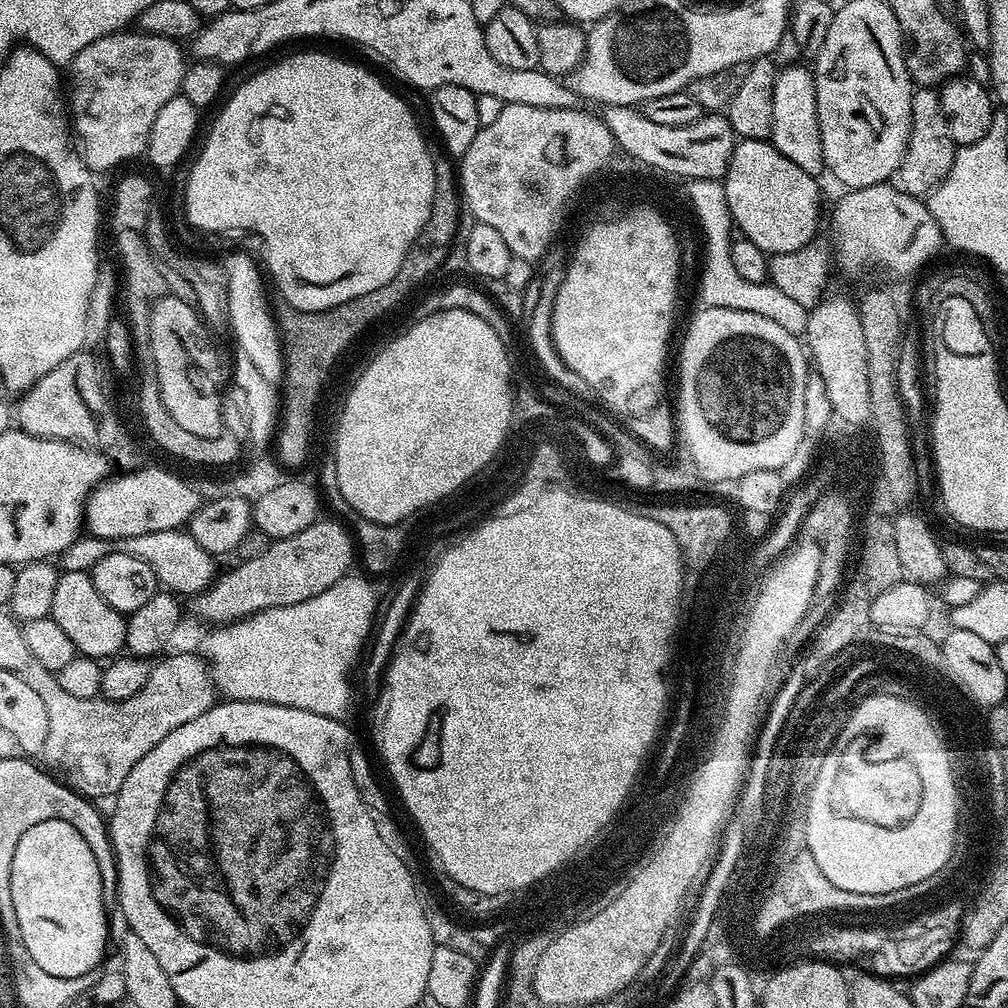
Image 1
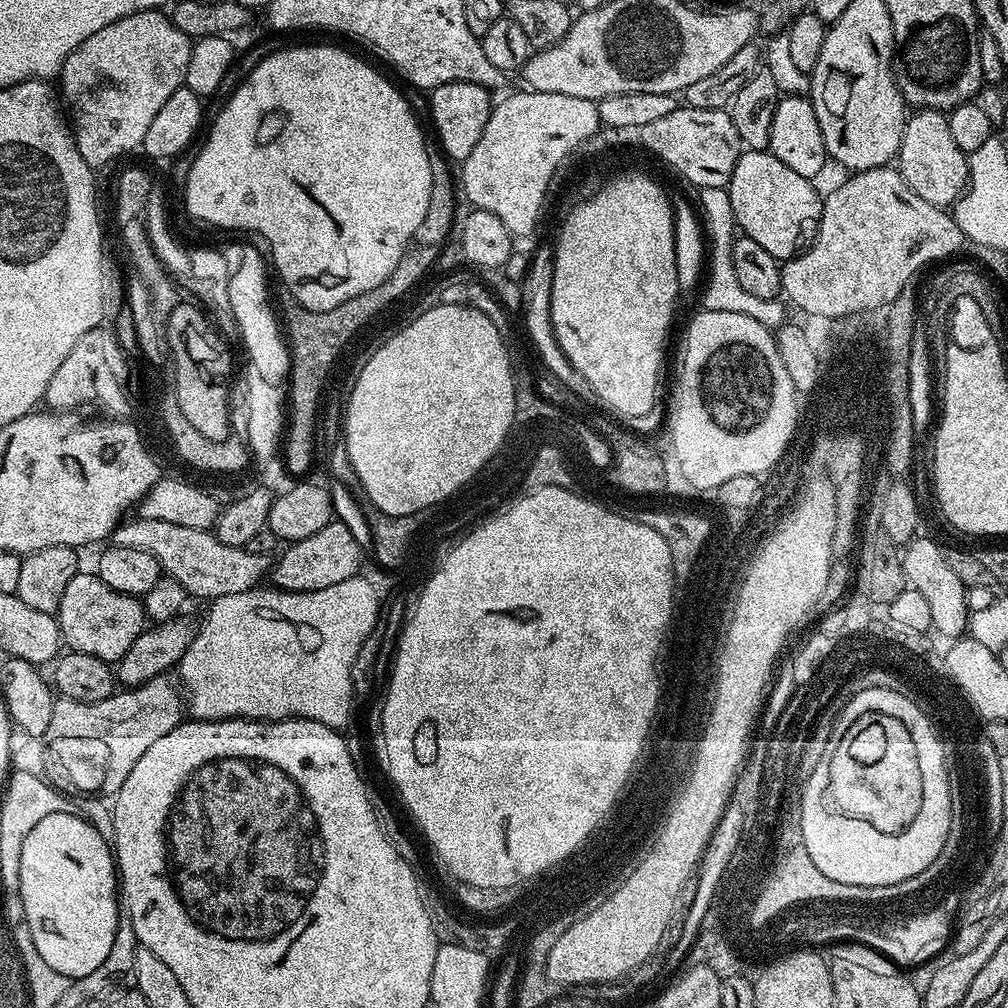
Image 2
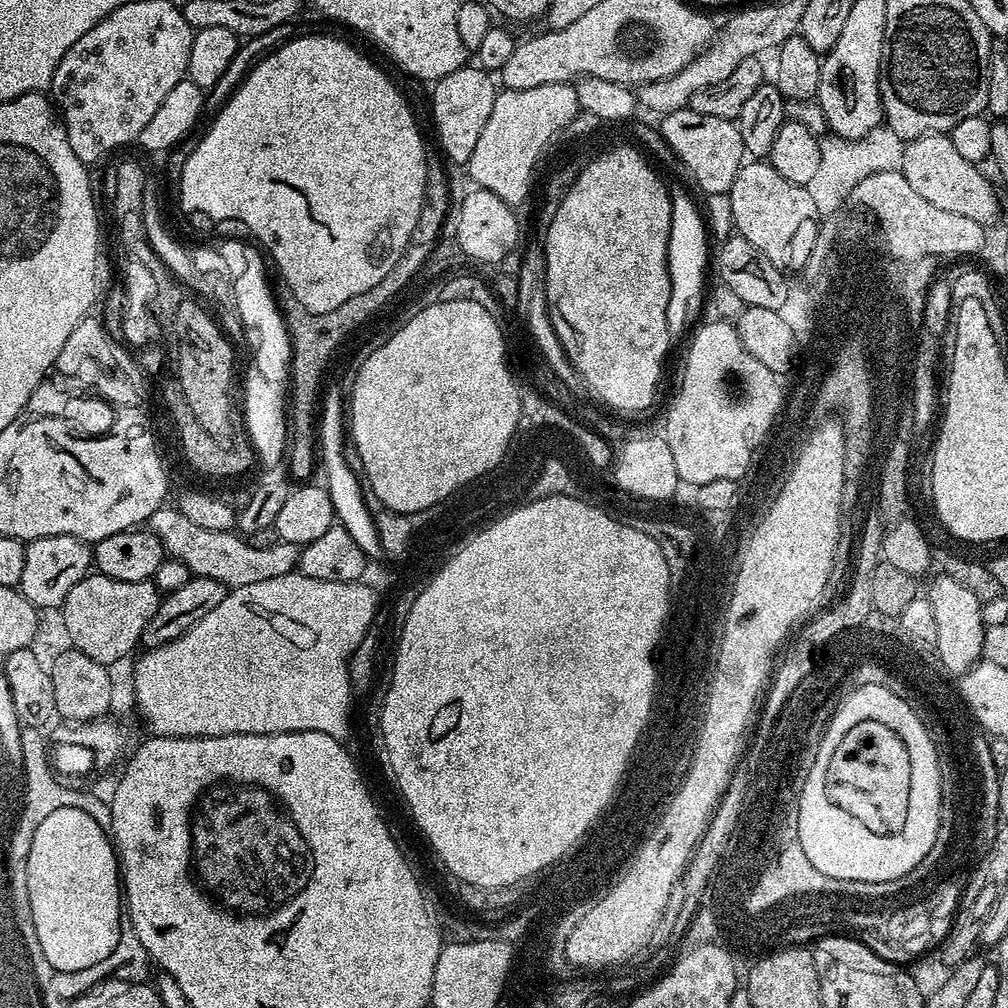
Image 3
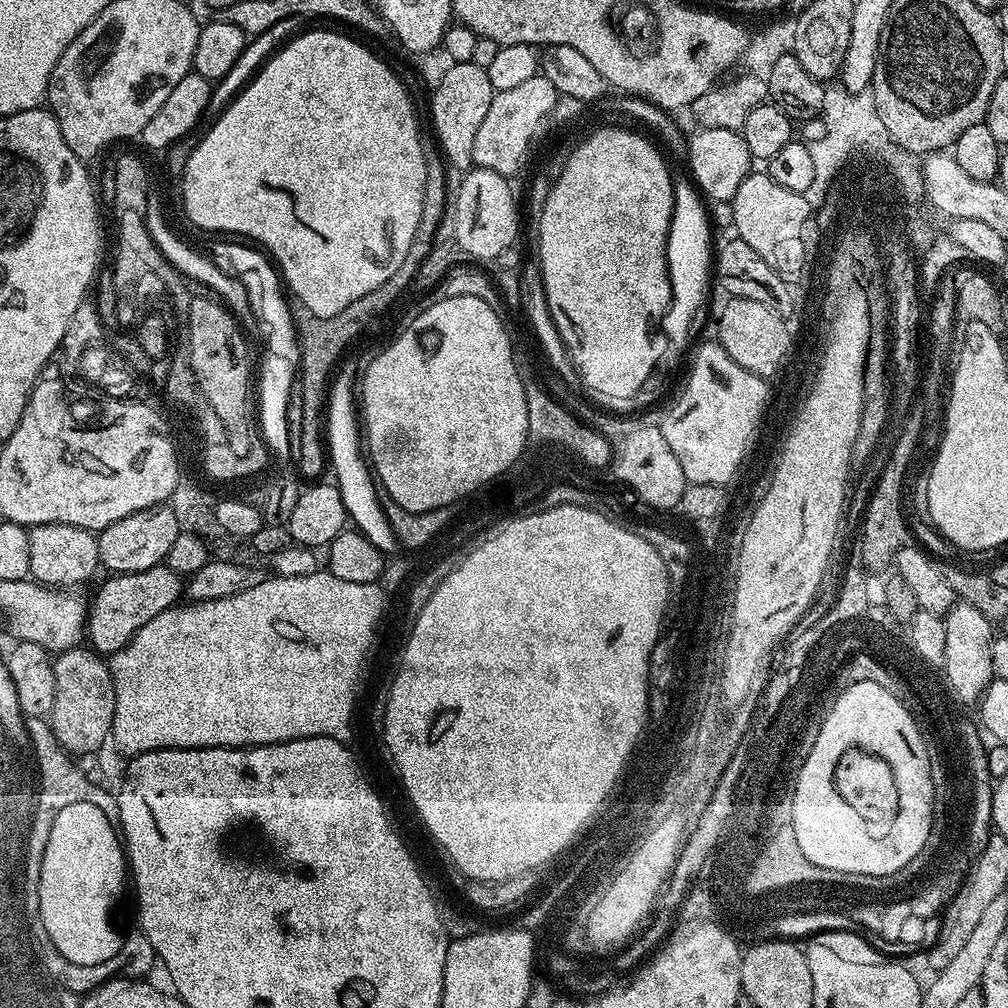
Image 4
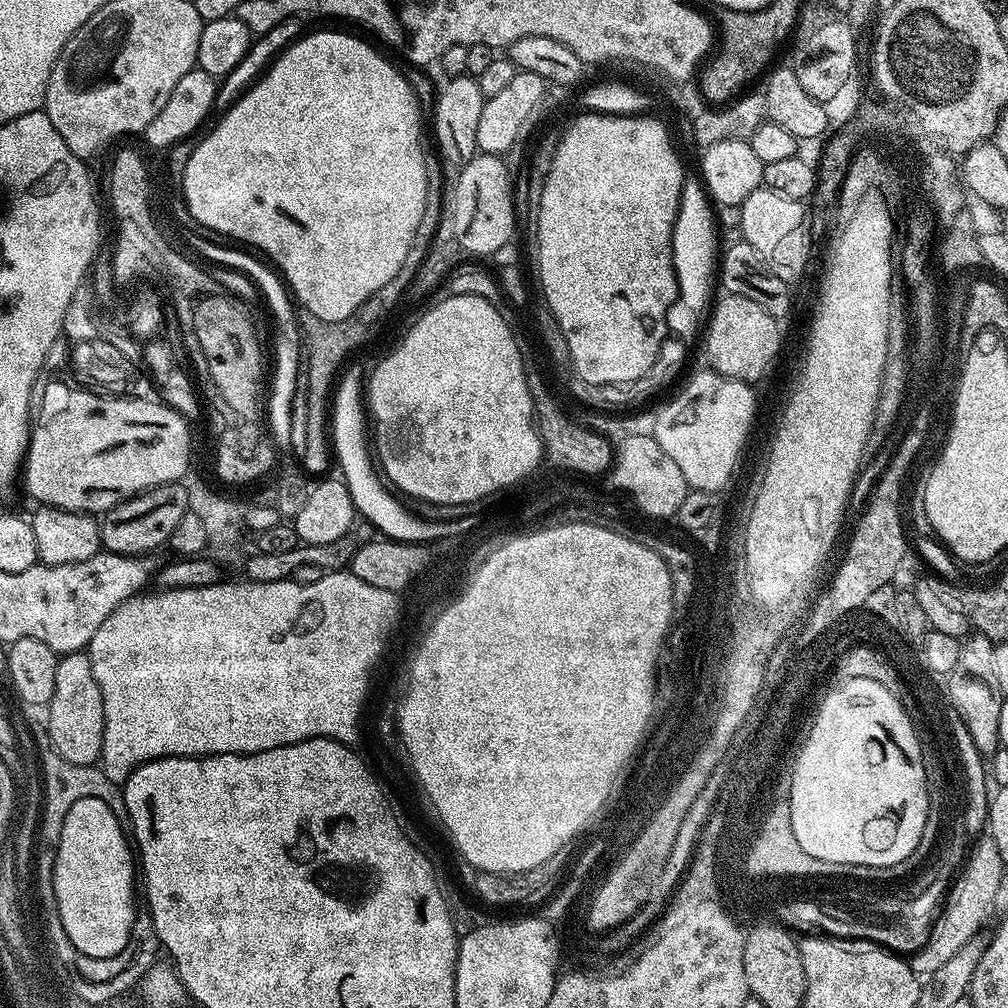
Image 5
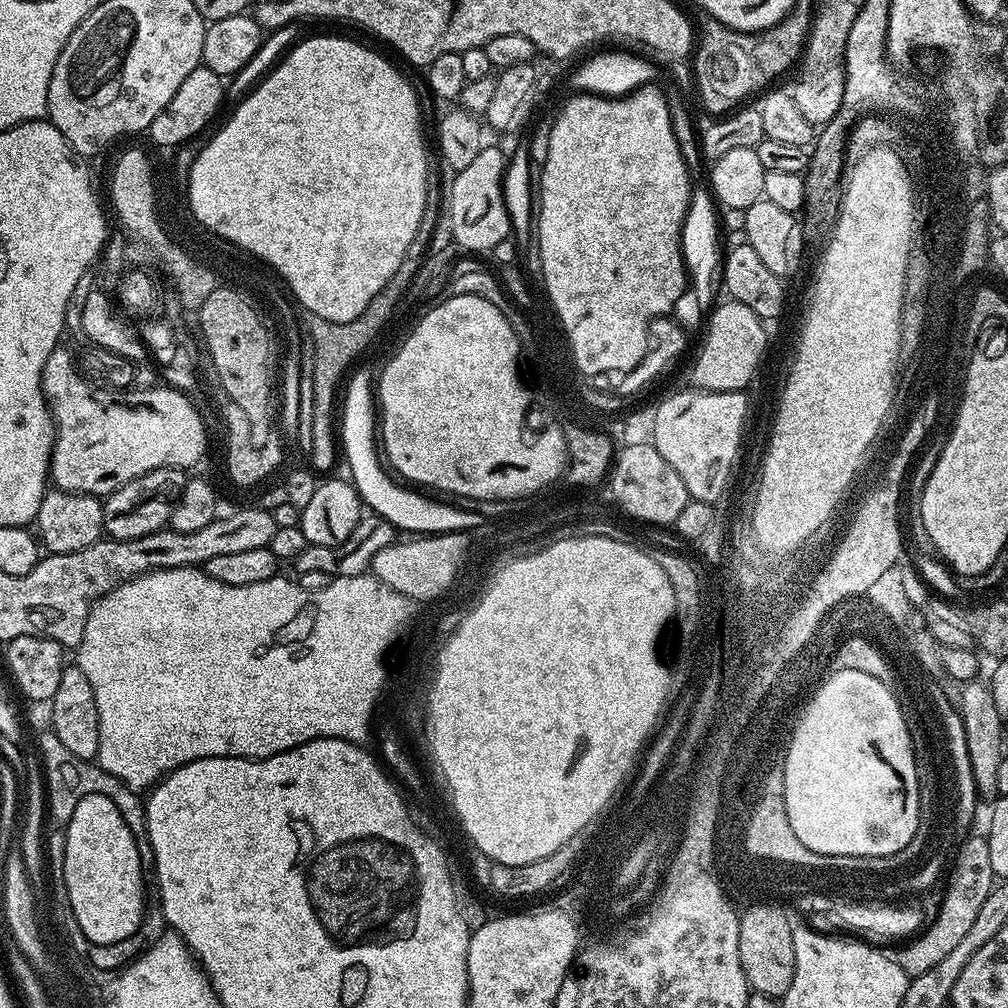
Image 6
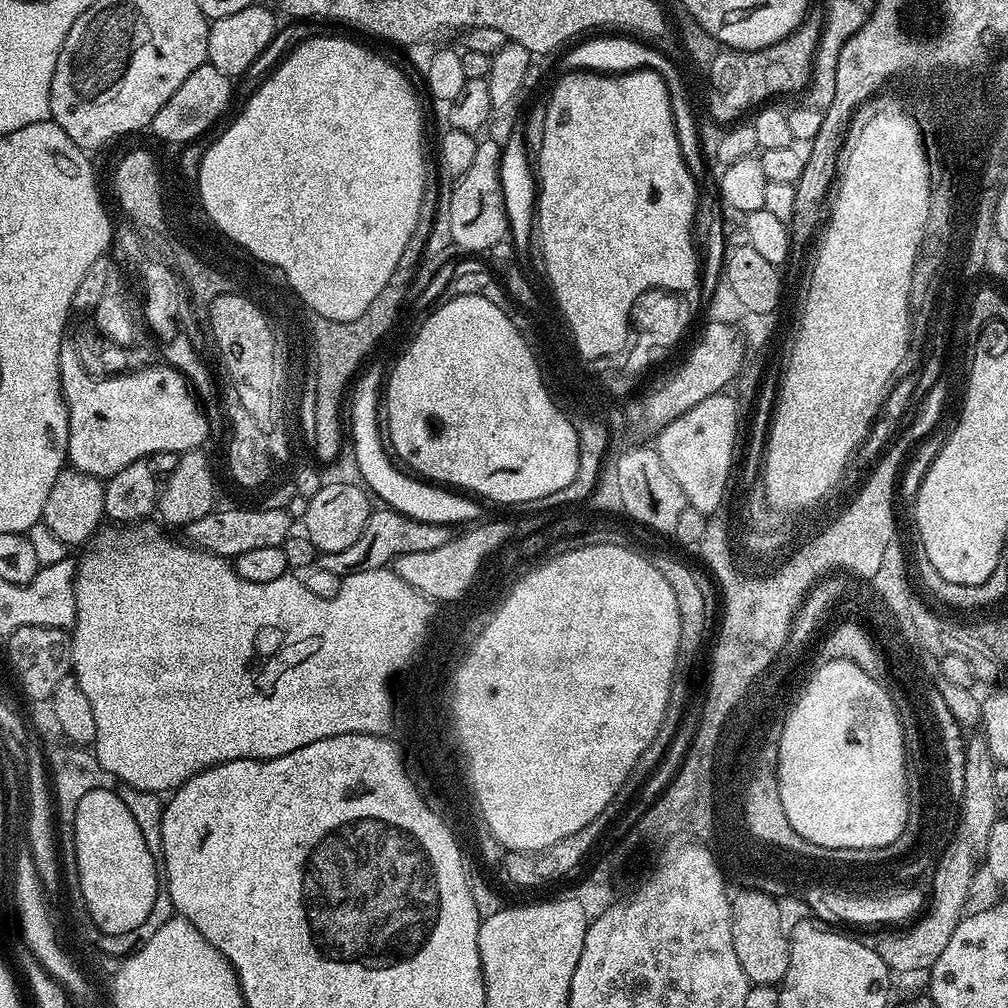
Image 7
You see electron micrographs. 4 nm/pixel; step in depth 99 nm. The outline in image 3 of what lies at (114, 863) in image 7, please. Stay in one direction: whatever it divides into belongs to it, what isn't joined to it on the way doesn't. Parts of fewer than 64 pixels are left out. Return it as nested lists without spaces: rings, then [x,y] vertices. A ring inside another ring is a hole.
[[[64,812],[49,816],[40,823],[36,844],[32,844],[32,864],[28,871],[30,910],[34,930],[42,944],[45,958],[52,960],[54,968],[80,968],[96,964],[100,956],[108,956],[108,948],[116,944],[116,908],[122,903],[122,878],[112,862],[116,853],[113,841],[100,836],[101,821],[92,820],[90,814]]]

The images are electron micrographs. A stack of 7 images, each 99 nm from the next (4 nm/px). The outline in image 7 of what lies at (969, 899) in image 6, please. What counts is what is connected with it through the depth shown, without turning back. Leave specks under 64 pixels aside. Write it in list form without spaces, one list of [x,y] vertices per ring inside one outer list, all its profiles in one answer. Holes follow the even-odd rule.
[[[952,842],[939,853],[930,876],[930,903],[927,905],[928,916],[921,915],[905,932],[888,930],[880,941],[875,941],[876,953],[886,962],[893,972],[920,972],[931,969],[934,958],[942,954],[942,946],[950,942],[950,928],[957,928],[966,915],[964,907],[968,904],[968,895],[972,892],[972,883],[976,880],[978,856],[973,845],[967,842]],[[941,854],[941,856],[940,856]],[[932,904],[932,905],[931,905]],[[924,916],[924,917],[923,917]],[[921,919],[921,920],[920,920]],[[920,920],[920,921],[919,921]],[[917,923],[917,924],[916,924]],[[916,924],[916,925],[915,925]],[[938,942],[938,944],[934,944]]]

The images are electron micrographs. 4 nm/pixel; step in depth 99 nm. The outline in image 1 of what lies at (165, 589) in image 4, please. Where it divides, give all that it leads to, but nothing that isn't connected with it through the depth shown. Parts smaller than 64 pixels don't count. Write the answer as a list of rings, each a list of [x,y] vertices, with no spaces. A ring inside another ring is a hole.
[[[88,572],[59,573],[50,619],[58,622],[59,629],[70,638],[75,651],[81,656],[112,658],[124,648],[128,625],[125,613],[114,610],[114,606],[94,590],[94,582]]]

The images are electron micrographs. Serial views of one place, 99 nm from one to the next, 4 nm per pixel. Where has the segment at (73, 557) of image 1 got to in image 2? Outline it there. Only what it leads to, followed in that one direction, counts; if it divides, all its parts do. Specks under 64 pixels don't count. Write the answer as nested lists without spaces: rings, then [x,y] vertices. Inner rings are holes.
[[[128,518],[120,523],[110,537],[113,548],[146,550],[160,563],[160,571],[174,578],[188,591],[189,597],[215,598],[226,594],[242,594],[257,587],[270,568],[269,557],[250,554],[243,547],[218,542],[215,531],[190,530],[190,526],[174,526],[174,522],[158,522],[158,518]]]

